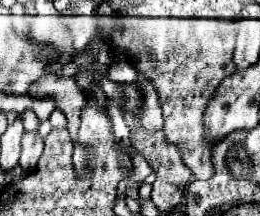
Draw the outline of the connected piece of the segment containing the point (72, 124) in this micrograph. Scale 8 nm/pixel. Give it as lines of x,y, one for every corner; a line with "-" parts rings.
56,74
40,76
30,86
30,96
34,98
54,98
56,106
64,112
67,119
67,129
72,136
76,136
80,128
80,112
86,106
86,94
78,88
73,77
59,78

